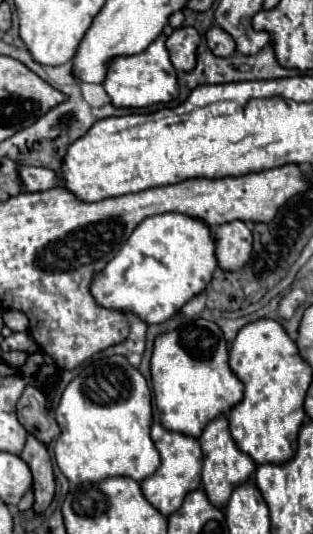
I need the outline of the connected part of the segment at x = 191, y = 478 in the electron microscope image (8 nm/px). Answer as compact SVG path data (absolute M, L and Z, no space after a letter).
M161 424L153 426L151 440L161 454L161 466L153 476L149 476L141 482L141 490L143 490L143 496L147 498L147 502L153 508L157 508L163 516L169 516L169 514L173 514L181 508L185 494L201 488L203 452L201 452L197 438L191 438L191 436L185 436L185 434L179 434L179 432L169 432Z

